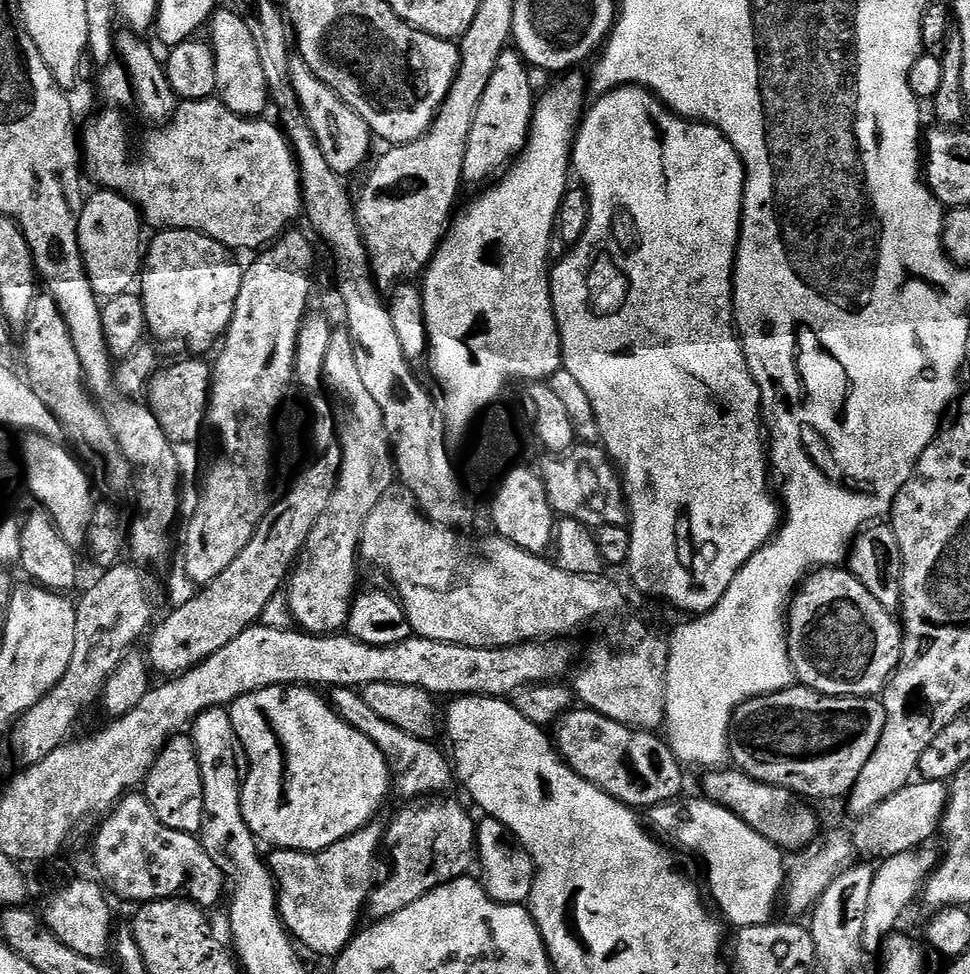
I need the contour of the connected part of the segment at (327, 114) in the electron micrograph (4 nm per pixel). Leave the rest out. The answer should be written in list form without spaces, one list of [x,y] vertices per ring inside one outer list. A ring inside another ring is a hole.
[[[293,59],[290,74],[294,94],[314,130],[314,138],[318,138],[318,146],[322,146],[322,154],[326,154],[326,162],[330,162],[330,170],[334,170],[342,178],[348,178],[351,172],[358,171],[364,163],[367,165],[374,143],[368,123],[350,106],[346,106],[346,102],[342,102],[342,98],[338,98],[338,94],[334,94],[334,90],[326,86],[326,82],[314,75],[304,60]]]

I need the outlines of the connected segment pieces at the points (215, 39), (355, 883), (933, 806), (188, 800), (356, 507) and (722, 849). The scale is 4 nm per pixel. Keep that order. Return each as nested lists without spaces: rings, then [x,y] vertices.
[[[239,11],[213,12],[210,21],[212,37],[210,43],[214,62],[216,63],[216,91],[218,98],[234,114],[245,118],[260,118],[270,108],[270,93],[266,74],[262,74],[262,61],[258,59],[258,50],[254,38],[250,35],[250,26],[246,26],[243,15]]]
[[[373,822],[320,852],[276,850],[271,853],[272,857],[267,857],[268,871],[271,872],[278,889],[280,919],[283,920],[284,927],[301,945],[304,943],[310,951],[317,952],[320,956],[332,956],[331,958],[339,957],[340,953],[348,947],[348,943],[358,931],[356,923],[360,920],[360,912],[362,916],[368,897],[372,895],[372,890],[378,883],[376,851],[381,851],[385,831],[383,823]]]
[[[917,779],[906,785],[863,817],[852,836],[852,844],[861,852],[861,857],[872,862],[889,860],[894,854],[917,851],[928,839],[940,831],[940,821],[948,805],[949,789],[941,781]]]
[[[177,734],[164,743],[164,748],[158,754],[150,774],[144,780],[142,795],[150,802],[154,814],[158,814],[158,818],[163,824],[170,826],[170,830],[199,833],[202,826],[202,774],[198,770],[198,758],[192,745],[191,735]]]
[[[337,327],[332,333],[323,380],[325,391],[335,397],[332,418],[337,428],[339,478],[328,510],[311,530],[306,563],[303,560],[297,563],[288,582],[290,610],[297,625],[312,635],[336,634],[348,623],[356,592],[359,532],[365,518],[386,494],[383,480],[392,468],[390,441],[381,411],[362,382],[354,358],[354,342],[347,327]]]
[[[677,798],[651,809],[652,824],[657,828],[655,831],[665,832],[674,843],[700,856],[708,871],[711,903],[729,925],[733,924],[733,929],[773,923],[775,916],[772,915],[786,887],[785,853],[762,834],[758,834],[758,830],[742,822],[738,814],[721,804],[715,804],[707,798],[684,799]]]

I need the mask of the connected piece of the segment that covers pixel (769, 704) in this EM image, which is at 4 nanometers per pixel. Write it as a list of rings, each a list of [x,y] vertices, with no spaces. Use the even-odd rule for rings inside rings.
[[[793,686],[772,692],[768,696],[755,696],[734,710],[728,727],[728,754],[739,771],[773,784],[775,788],[786,788],[797,797],[809,796],[812,800],[836,800],[847,797],[852,791],[862,766],[870,762],[870,754],[882,738],[886,726],[886,710],[883,699],[875,696],[823,696],[813,688]]]

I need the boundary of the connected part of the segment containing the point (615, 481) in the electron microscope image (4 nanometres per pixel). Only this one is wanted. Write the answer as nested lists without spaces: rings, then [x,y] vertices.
[[[584,442],[559,458],[546,460],[548,461],[538,468],[538,475],[544,482],[548,505],[552,507],[553,513],[587,524],[593,530],[602,526],[625,527],[626,501],[620,473],[603,447]]]

